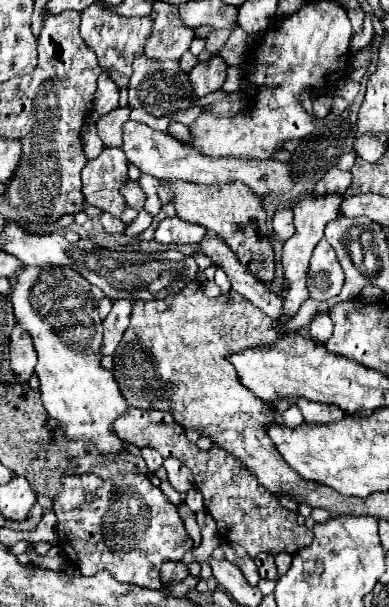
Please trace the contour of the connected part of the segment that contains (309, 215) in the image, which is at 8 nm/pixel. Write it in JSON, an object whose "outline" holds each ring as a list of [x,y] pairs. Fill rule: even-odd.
{"outline":[[[306,196],[304,200],[300,200],[292,210],[294,210],[294,228],[296,232],[284,242],[282,248],[282,268],[284,268],[284,284],[282,290],[278,292],[278,296],[282,298],[284,304],[284,314],[282,320],[278,320],[280,326],[288,324],[298,308],[302,306],[302,302],[308,298],[308,290],[306,290],[306,274],[308,274],[308,262],[312,256],[314,246],[318,244],[318,240],[324,236],[324,228],[330,220],[336,220],[338,216],[338,204],[342,204],[342,196]]]}

